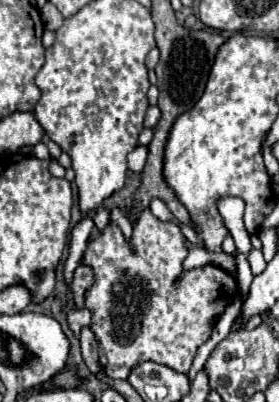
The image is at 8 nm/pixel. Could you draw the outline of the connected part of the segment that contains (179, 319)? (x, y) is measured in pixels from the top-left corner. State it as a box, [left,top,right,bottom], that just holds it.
[84,208,238,380]

